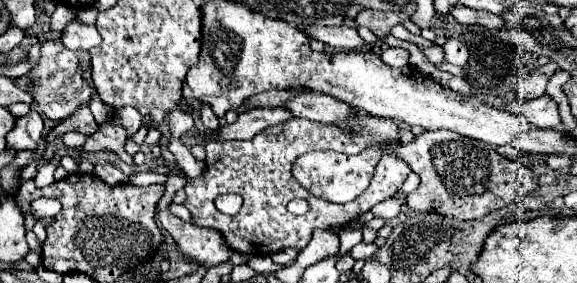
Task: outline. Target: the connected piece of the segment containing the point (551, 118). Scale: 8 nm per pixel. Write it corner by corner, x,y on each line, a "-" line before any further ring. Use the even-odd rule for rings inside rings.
536,97
536,99
528,99
528,101
518,101
512,99
508,103
502,105
502,109
524,115
532,125
542,127
542,129
552,129
556,125
560,125
560,115
558,115
558,105
548,97

